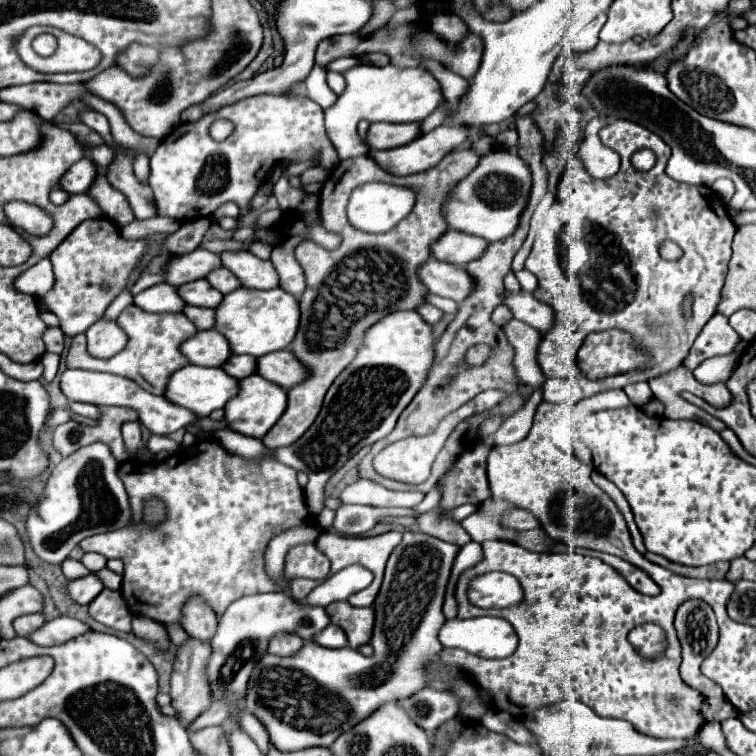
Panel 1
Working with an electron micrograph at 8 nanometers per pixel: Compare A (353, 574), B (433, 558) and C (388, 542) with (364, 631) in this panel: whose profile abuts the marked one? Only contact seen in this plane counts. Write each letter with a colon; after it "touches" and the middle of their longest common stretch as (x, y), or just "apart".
A: touches (336, 601)
B: touches (373, 623)
C: touches (357, 606)

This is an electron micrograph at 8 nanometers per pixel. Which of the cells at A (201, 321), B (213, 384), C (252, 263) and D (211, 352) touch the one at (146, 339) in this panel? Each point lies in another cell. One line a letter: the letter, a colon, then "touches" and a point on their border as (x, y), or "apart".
A: touches (191, 321)
B: touches (171, 376)
C: apart
D: touches (182, 343)

